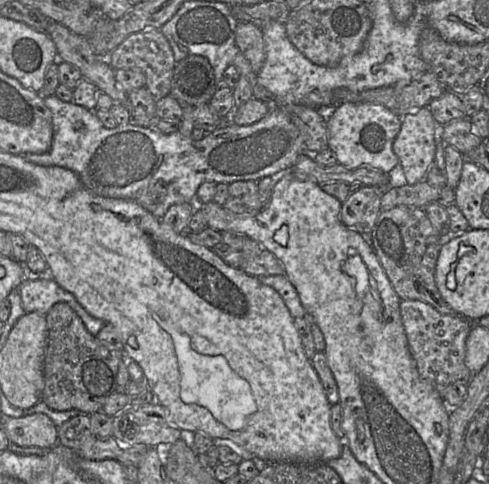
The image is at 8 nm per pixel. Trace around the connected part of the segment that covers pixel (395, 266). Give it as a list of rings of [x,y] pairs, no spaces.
[[[398,206],[381,211],[371,231],[373,250],[393,289],[401,300],[419,300],[442,314],[457,315],[442,299],[435,281],[435,268],[443,244],[453,235],[440,235],[425,211],[417,207]]]

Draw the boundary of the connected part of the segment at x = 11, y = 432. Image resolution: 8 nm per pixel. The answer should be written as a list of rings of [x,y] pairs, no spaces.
[[[37,413],[20,418],[2,414],[1,427],[10,442],[21,447],[53,448],[58,444],[58,428],[45,414]]]

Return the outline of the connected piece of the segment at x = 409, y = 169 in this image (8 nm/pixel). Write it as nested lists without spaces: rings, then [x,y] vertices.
[[[428,107],[401,118],[401,128],[393,142],[393,152],[399,159],[406,181],[414,185],[425,180],[439,140],[439,126]]]

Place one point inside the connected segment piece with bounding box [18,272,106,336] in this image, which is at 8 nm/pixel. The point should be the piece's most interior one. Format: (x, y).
(39, 293)

